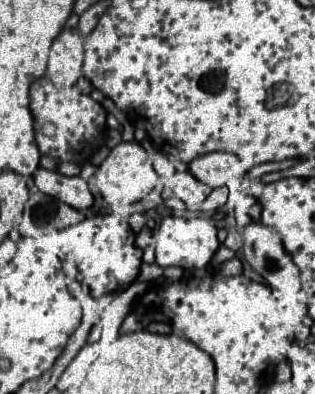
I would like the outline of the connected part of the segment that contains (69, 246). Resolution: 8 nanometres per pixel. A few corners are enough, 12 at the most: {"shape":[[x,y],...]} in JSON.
{"shape":[[118,214],[60,230],[96,298],[137,277],[143,250]]}

